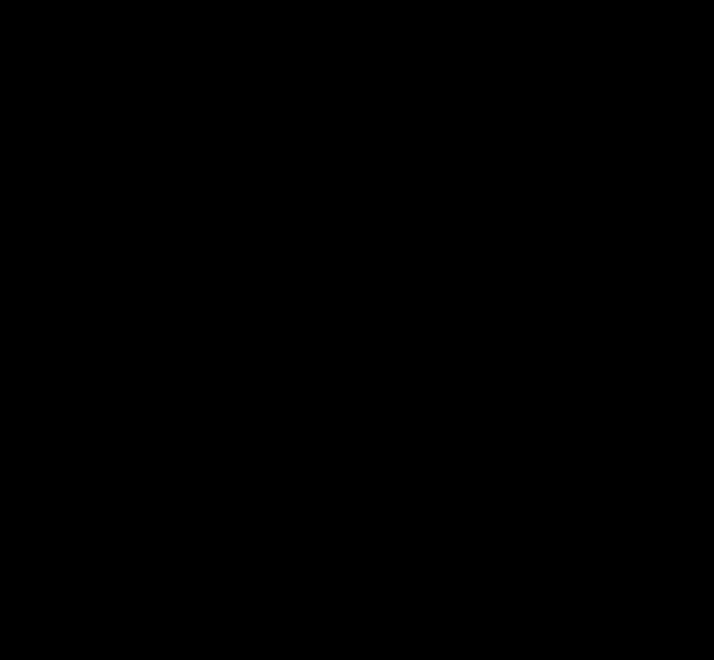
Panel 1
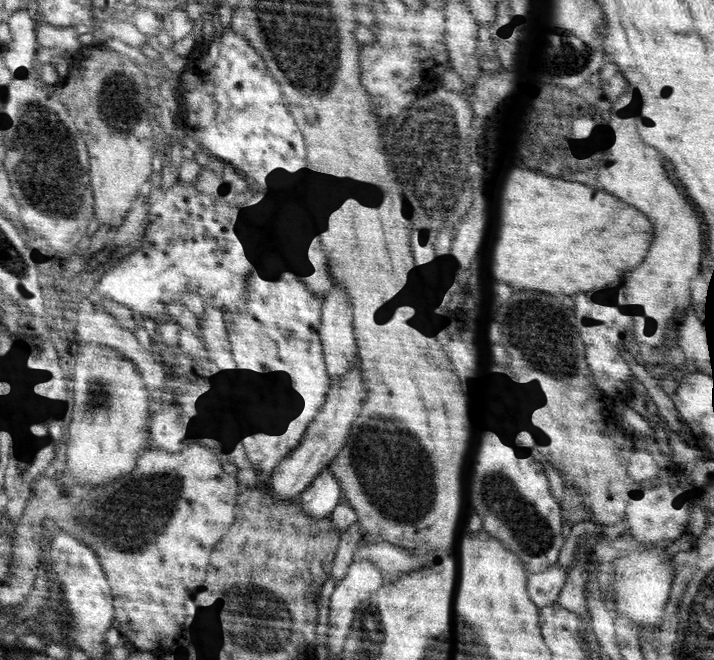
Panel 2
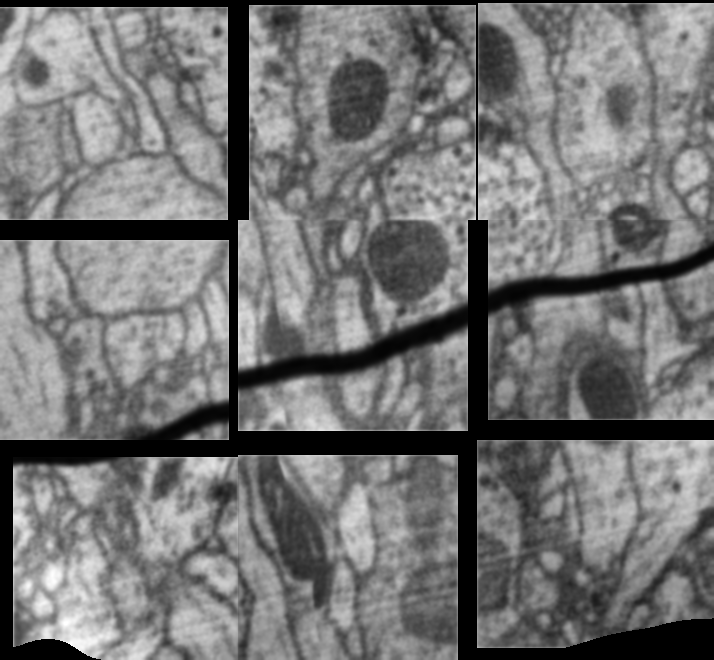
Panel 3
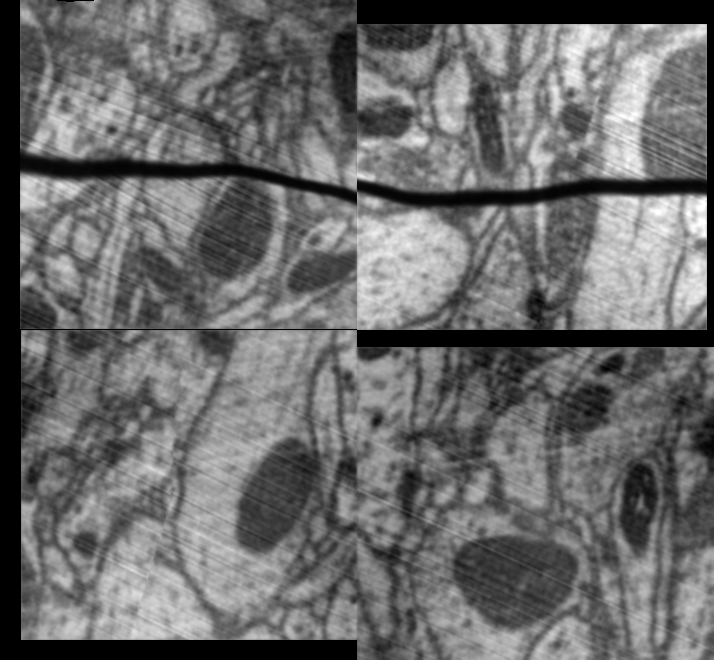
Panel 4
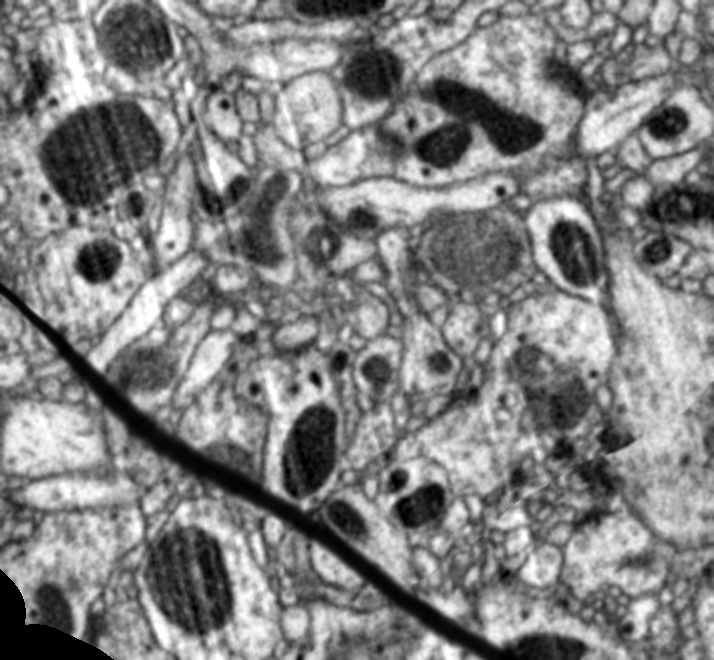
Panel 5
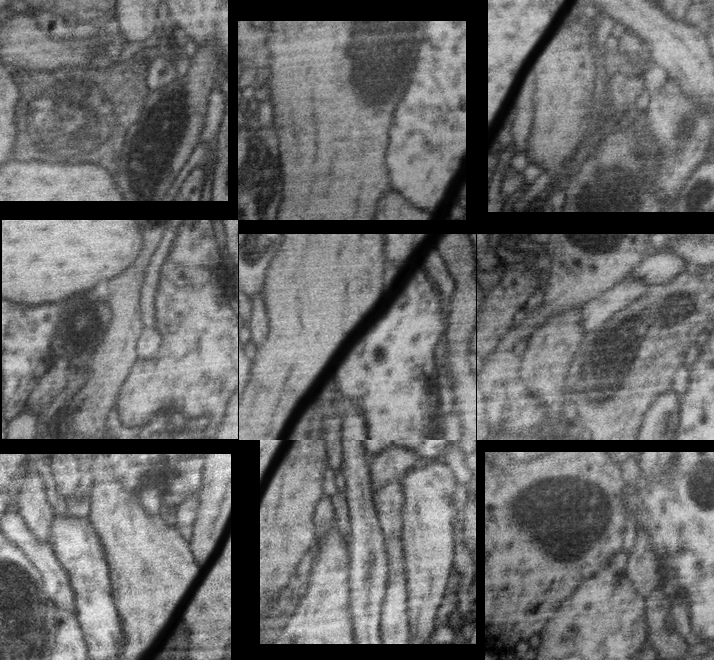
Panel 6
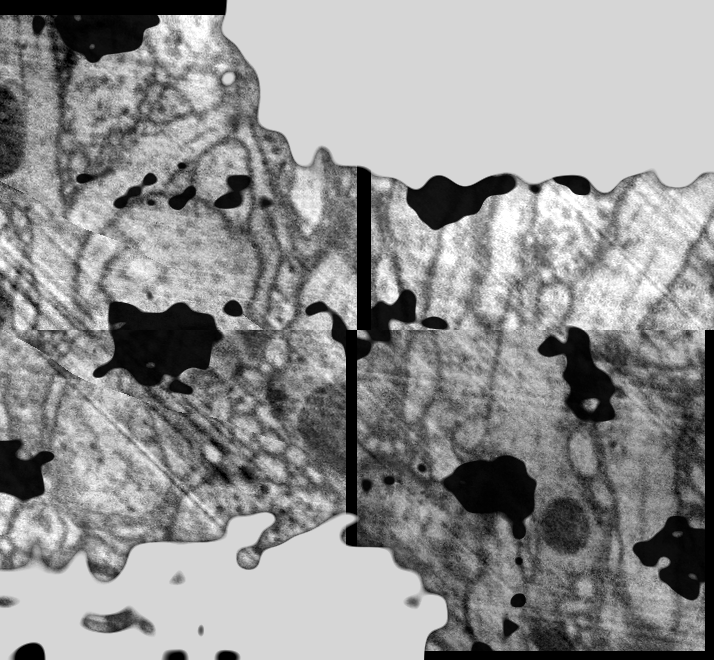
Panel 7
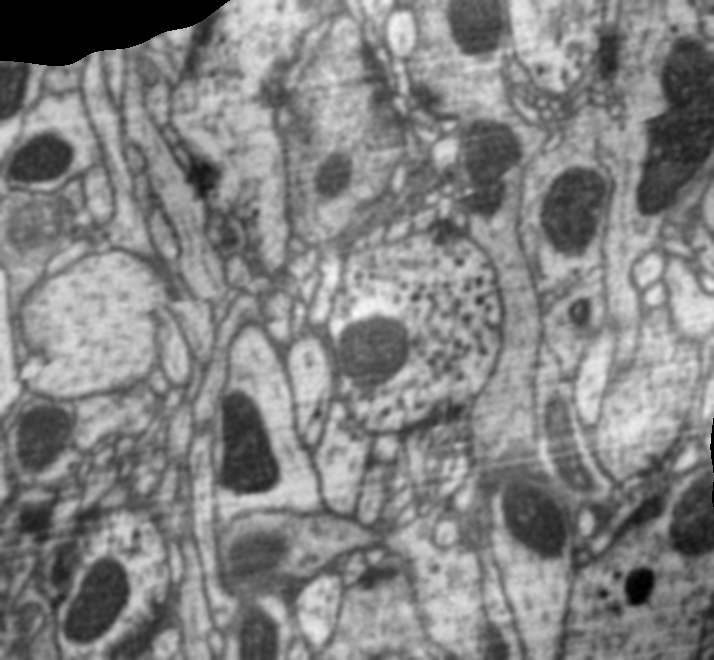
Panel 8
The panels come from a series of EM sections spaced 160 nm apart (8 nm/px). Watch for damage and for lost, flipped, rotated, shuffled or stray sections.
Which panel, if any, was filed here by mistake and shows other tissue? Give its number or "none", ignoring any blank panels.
5

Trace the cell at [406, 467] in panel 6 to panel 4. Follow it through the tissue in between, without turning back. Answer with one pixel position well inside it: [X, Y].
[313, 582]

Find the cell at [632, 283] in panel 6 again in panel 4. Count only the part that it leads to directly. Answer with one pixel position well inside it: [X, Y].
[554, 374]

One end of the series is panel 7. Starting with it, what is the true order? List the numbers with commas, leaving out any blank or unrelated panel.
7, 3, 8, 2, 4, 6

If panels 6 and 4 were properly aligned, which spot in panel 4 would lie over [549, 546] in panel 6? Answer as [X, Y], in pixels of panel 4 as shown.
[514, 604]

